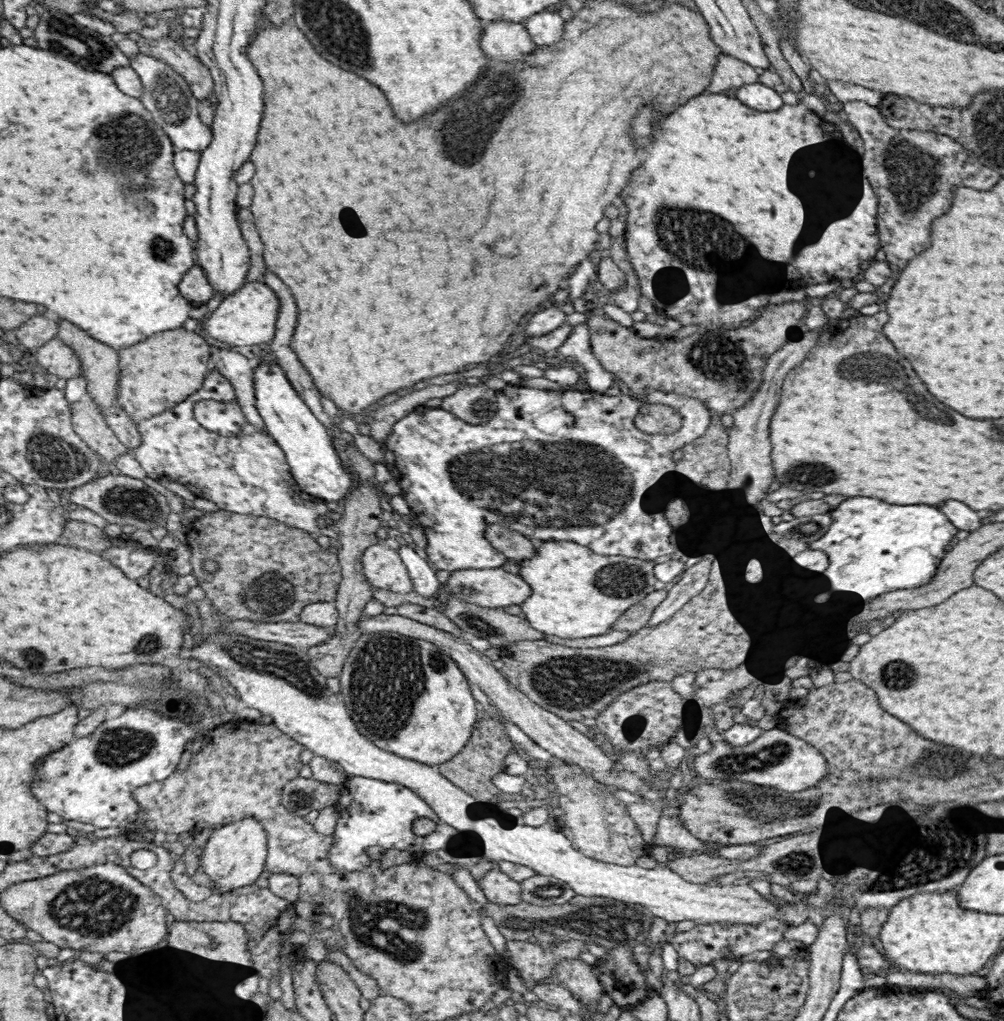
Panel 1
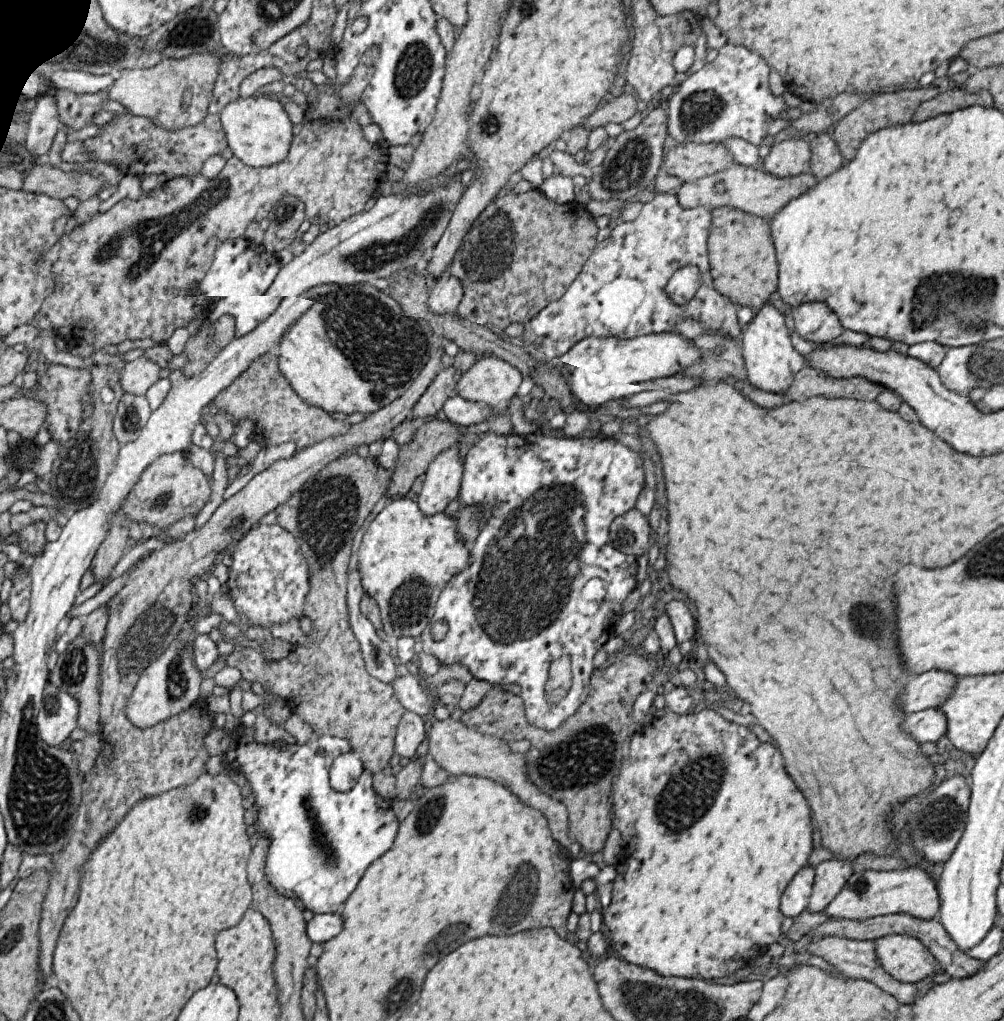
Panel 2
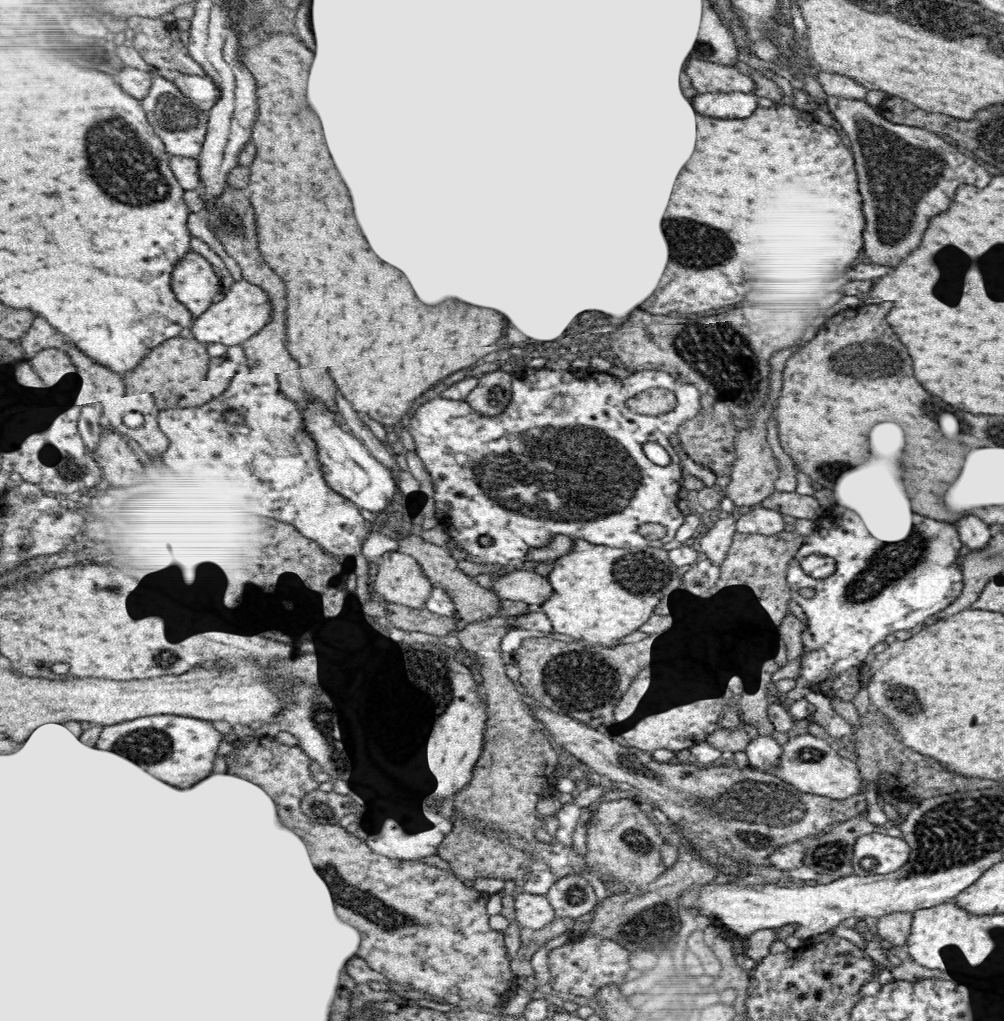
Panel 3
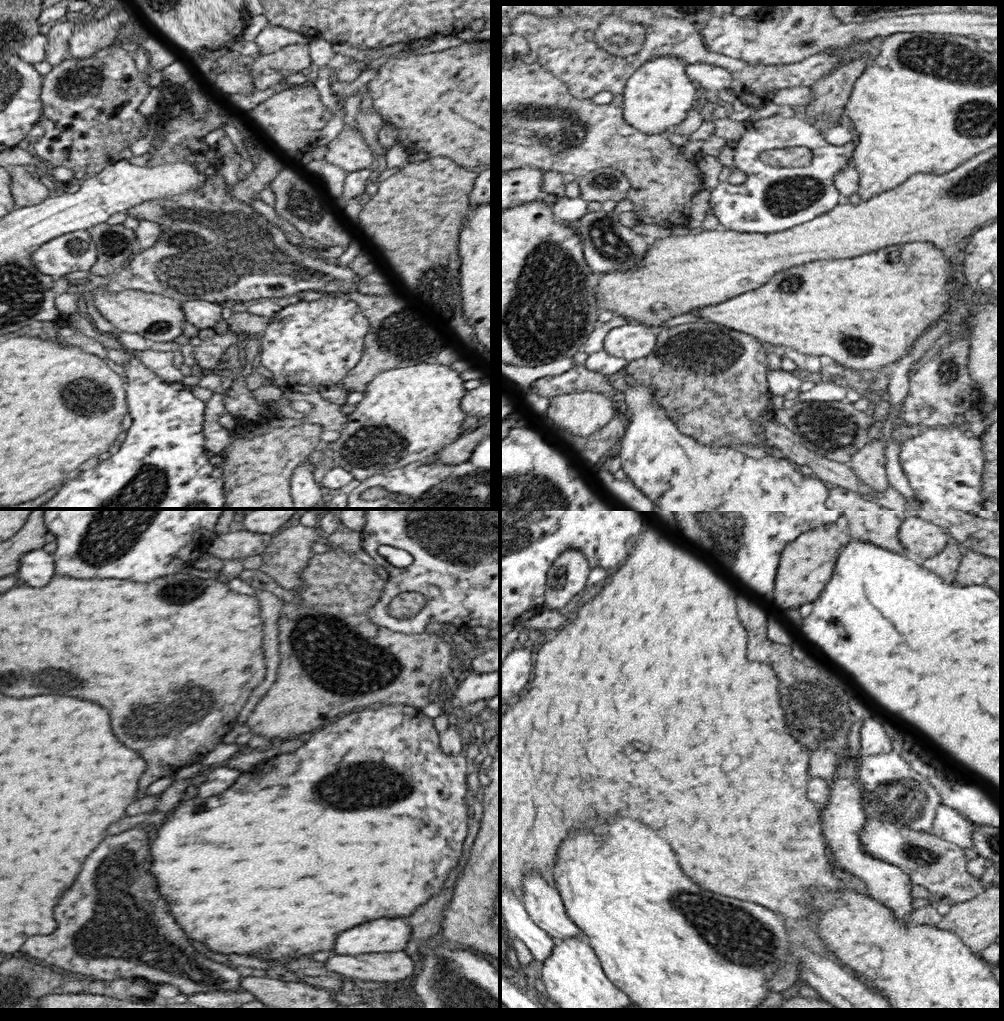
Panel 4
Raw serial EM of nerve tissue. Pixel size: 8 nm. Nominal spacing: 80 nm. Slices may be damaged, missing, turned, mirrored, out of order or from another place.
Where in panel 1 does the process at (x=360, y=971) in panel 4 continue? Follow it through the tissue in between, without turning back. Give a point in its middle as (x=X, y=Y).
(x=729, y=74)

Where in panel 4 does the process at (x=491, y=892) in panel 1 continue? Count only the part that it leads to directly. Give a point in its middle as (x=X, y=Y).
(x=348, y=150)

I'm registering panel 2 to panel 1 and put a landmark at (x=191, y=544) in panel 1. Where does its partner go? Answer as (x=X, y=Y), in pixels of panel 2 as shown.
(x=570, y=202)

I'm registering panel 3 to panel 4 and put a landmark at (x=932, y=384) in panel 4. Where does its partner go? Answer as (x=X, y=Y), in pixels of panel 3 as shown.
(x=43, y=539)

